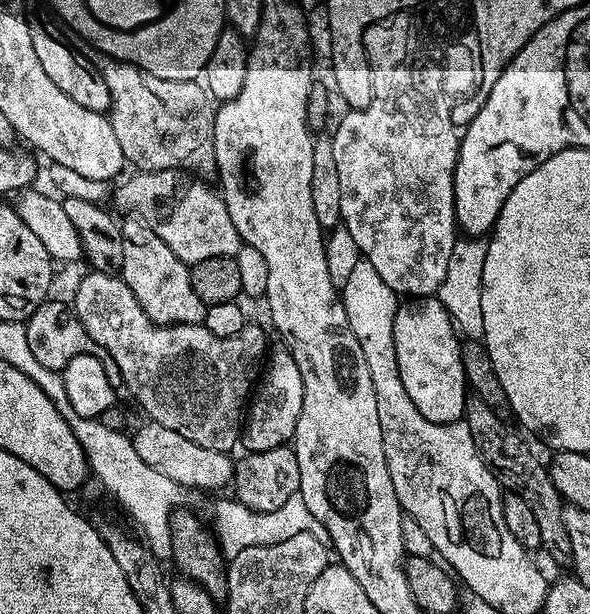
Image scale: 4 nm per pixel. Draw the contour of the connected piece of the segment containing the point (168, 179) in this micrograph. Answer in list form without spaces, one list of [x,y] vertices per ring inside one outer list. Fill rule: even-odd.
[[[175,169],[162,173],[137,171],[132,175],[134,177],[130,181],[122,180],[122,185],[112,190],[111,201],[125,215],[136,215],[141,219],[146,217],[149,221],[156,219],[157,208],[161,205],[161,226],[156,226],[156,235],[167,243],[185,265],[192,267],[201,260],[216,256],[236,258],[243,242],[239,231],[235,231],[235,223],[231,223],[224,196],[214,186],[213,190],[204,180]]]

